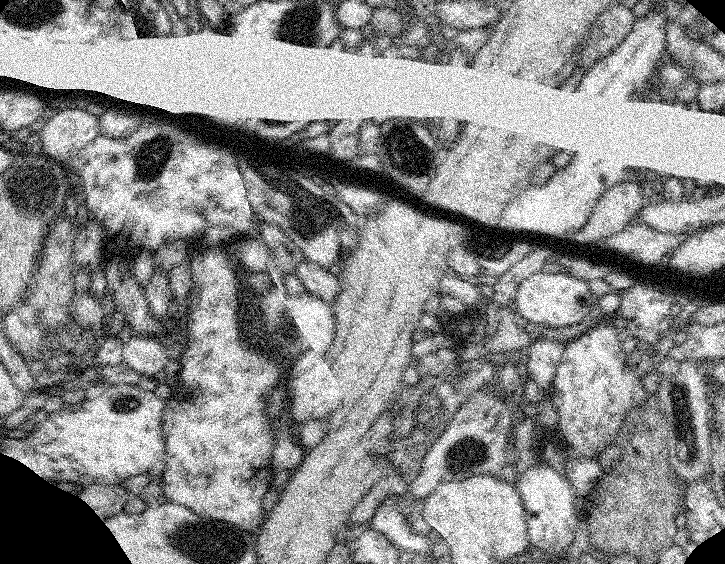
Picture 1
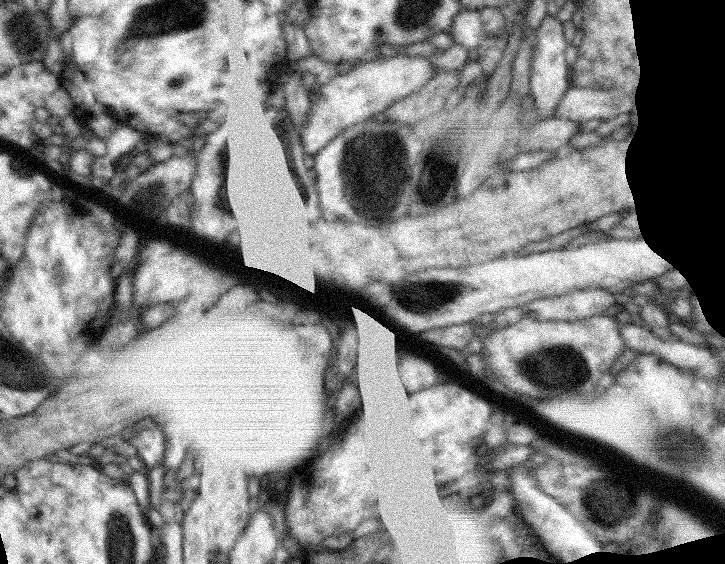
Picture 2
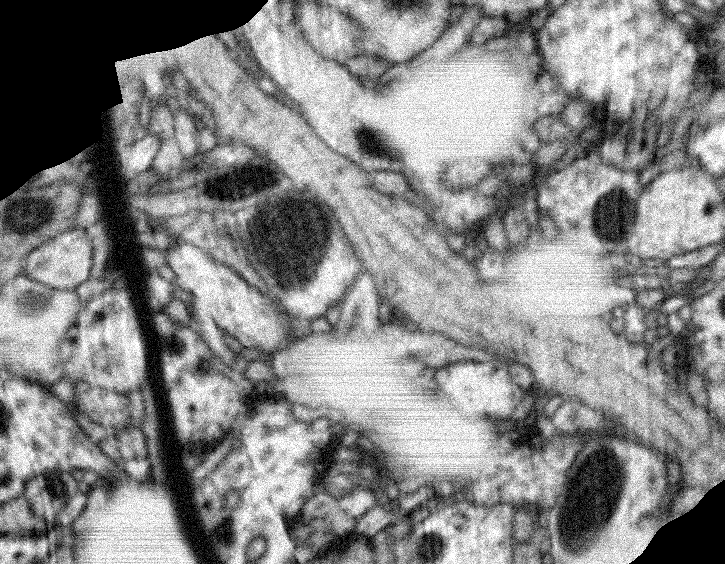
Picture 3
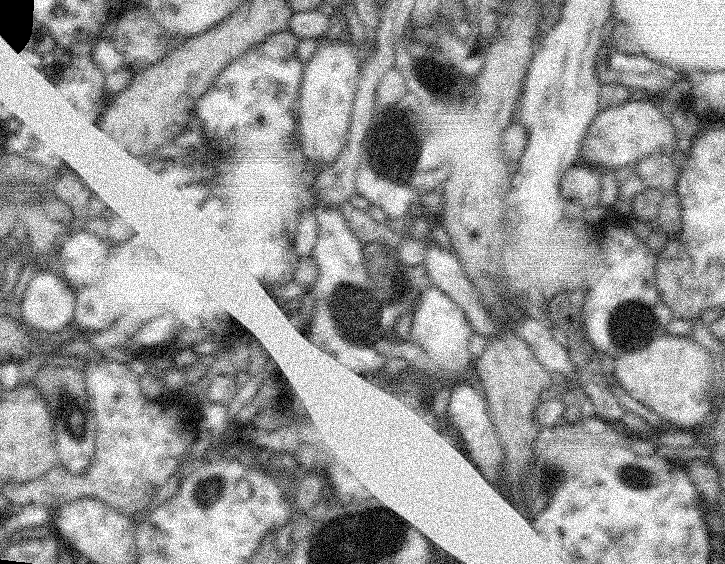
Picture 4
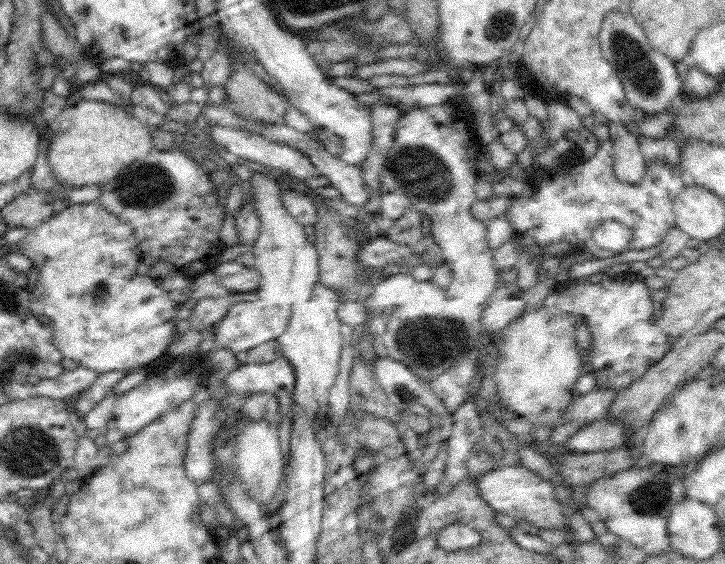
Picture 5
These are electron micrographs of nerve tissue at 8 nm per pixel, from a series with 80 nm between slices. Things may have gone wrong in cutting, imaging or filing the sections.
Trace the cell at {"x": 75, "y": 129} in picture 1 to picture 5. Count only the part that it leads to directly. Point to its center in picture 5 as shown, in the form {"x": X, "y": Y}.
{"x": 716, "y": 170}

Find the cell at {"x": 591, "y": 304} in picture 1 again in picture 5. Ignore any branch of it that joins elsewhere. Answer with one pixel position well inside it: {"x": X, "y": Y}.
{"x": 256, "y": 322}

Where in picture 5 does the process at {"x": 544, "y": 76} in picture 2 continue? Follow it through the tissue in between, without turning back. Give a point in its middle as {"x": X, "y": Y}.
{"x": 513, "y": 491}

